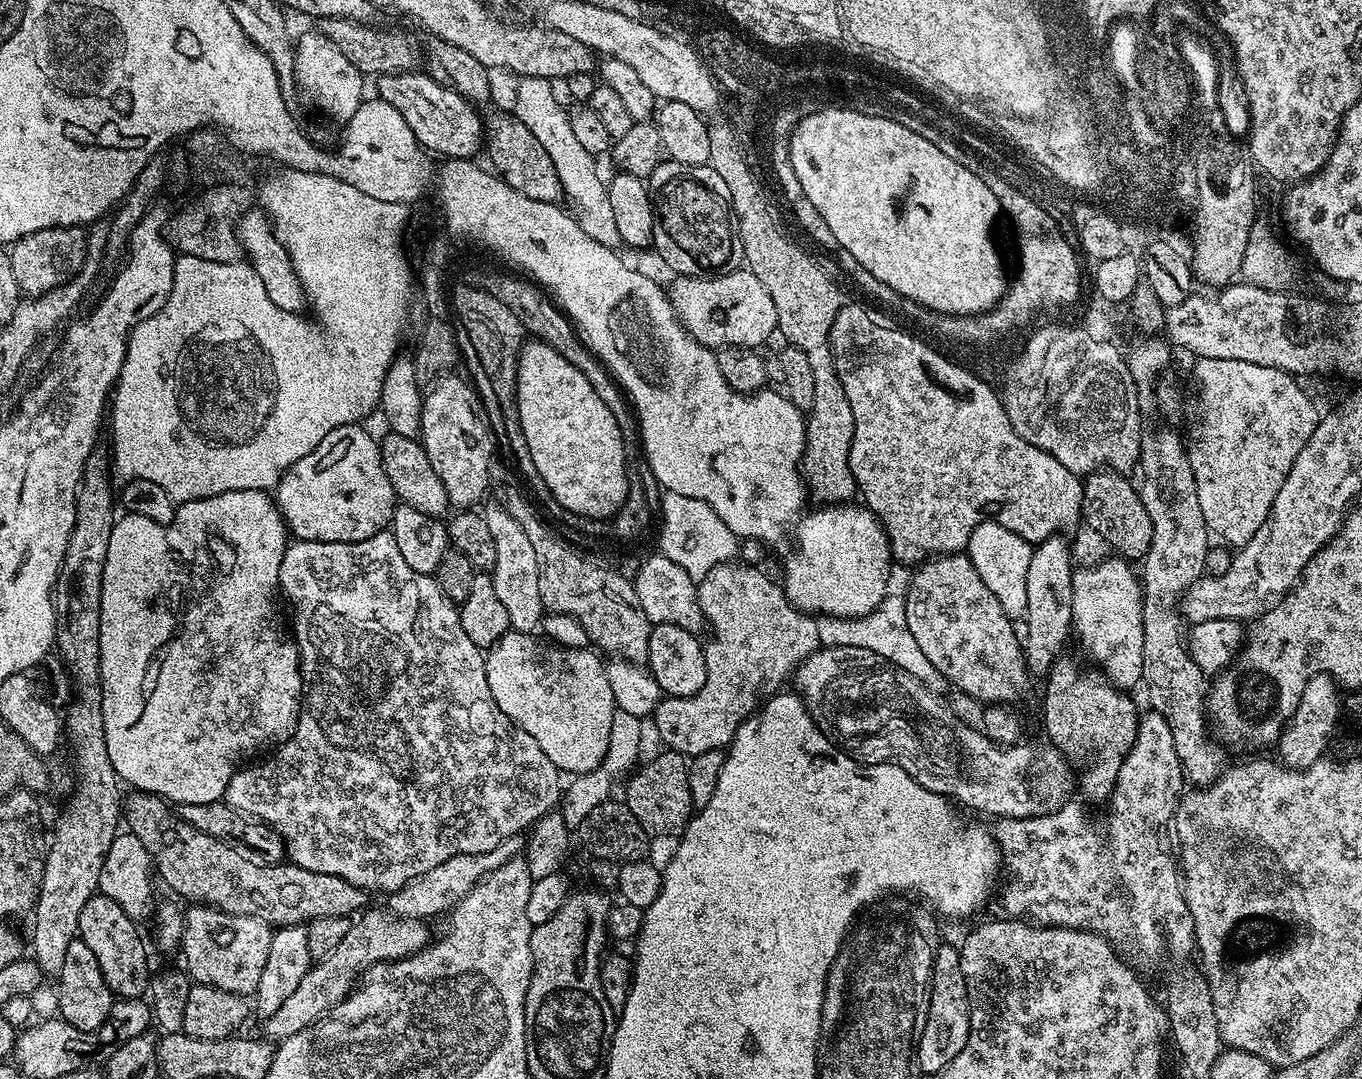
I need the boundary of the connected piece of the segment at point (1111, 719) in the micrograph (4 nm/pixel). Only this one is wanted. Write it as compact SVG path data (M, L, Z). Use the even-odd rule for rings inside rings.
M1057 658L1047 674L1044 688L1044 732L1051 745L1075 764L1084 768L1078 776L1078 792L1089 805L1112 799L1118 770L1134 746L1141 713L1127 691L1121 690L1103 672L1079 668L1072 660Z

